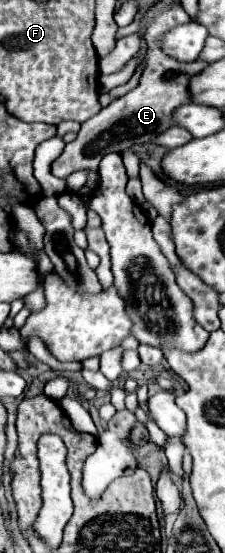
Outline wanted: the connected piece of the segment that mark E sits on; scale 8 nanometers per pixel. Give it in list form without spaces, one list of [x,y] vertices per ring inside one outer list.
[[[148,50],[146,68],[142,72],[140,84],[124,94],[122,98],[114,100],[110,106],[102,108],[96,116],[82,122],[82,128],[74,142],[66,144],[64,152],[52,162],[52,174],[56,178],[68,178],[76,170],[96,170],[102,156],[108,152],[120,152],[132,148],[136,144],[152,142],[160,132],[174,126],[174,110],[182,104],[190,102],[190,78],[200,74],[208,62],[194,60],[194,62],[178,62],[166,56],[162,50],[152,52]]]

